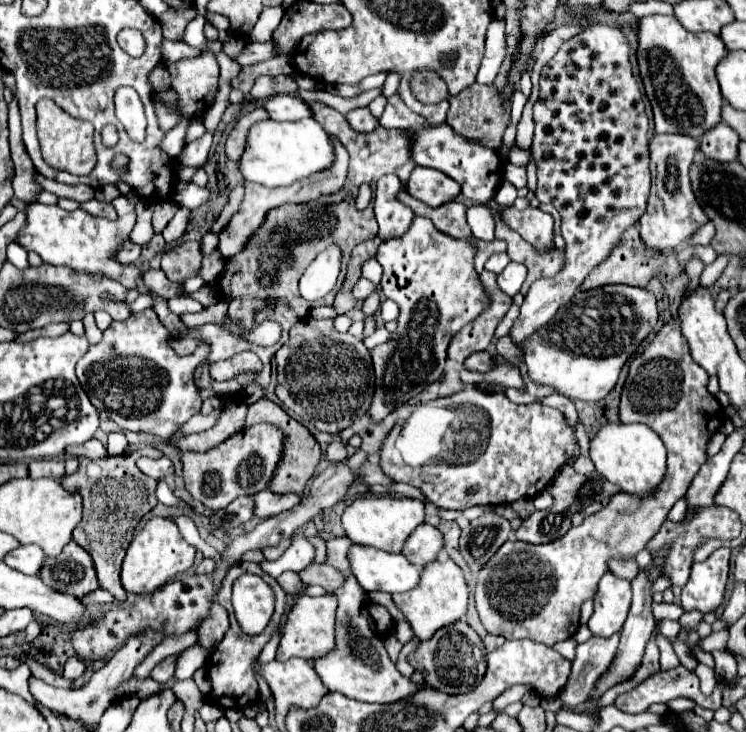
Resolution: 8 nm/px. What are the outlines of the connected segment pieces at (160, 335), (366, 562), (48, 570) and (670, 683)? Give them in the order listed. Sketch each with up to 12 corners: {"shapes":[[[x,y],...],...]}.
{"shapes":[[[152,309],[76,363],[92,405],[162,439],[200,411],[194,355]],[[352,545],[368,593],[406,593],[420,569],[404,555]],[[74,541],[38,577],[84,597],[98,587],[92,557]],[[686,667],[658,671],[628,693],[616,707],[644,713],[652,703],[688,697],[706,709],[720,707],[716,685],[710,697]]]}

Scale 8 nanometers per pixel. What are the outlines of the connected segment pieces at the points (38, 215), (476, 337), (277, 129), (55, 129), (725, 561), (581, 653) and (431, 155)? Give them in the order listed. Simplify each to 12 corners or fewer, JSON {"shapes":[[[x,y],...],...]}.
{"shapes":[[[28,205],[18,235],[50,265],[134,289],[142,271],[116,261],[136,209],[116,221],[82,209]],[[482,271],[488,307],[464,325],[448,347],[448,357],[464,361],[486,351],[494,329],[512,305]],[[316,119],[260,121],[248,135],[246,181],[288,187],[332,167]],[[54,101],[36,103],[44,161],[90,175],[94,127]],[[730,549],[694,563],[684,611],[712,613],[724,601]],[[620,633],[578,645],[562,689],[568,707],[588,699],[610,667]],[[448,123],[416,131],[412,157],[488,203],[500,153],[460,139]]]}

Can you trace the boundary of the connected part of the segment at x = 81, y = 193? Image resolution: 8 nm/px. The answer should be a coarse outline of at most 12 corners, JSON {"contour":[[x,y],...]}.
{"contour":[[46,181],[46,189],[78,203],[94,197],[94,187]]}

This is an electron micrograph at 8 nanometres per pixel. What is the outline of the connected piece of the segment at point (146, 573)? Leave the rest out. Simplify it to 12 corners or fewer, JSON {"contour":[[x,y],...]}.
{"contour":[[154,517],[132,539],[122,585],[154,593],[188,571],[196,549],[172,519]]}

